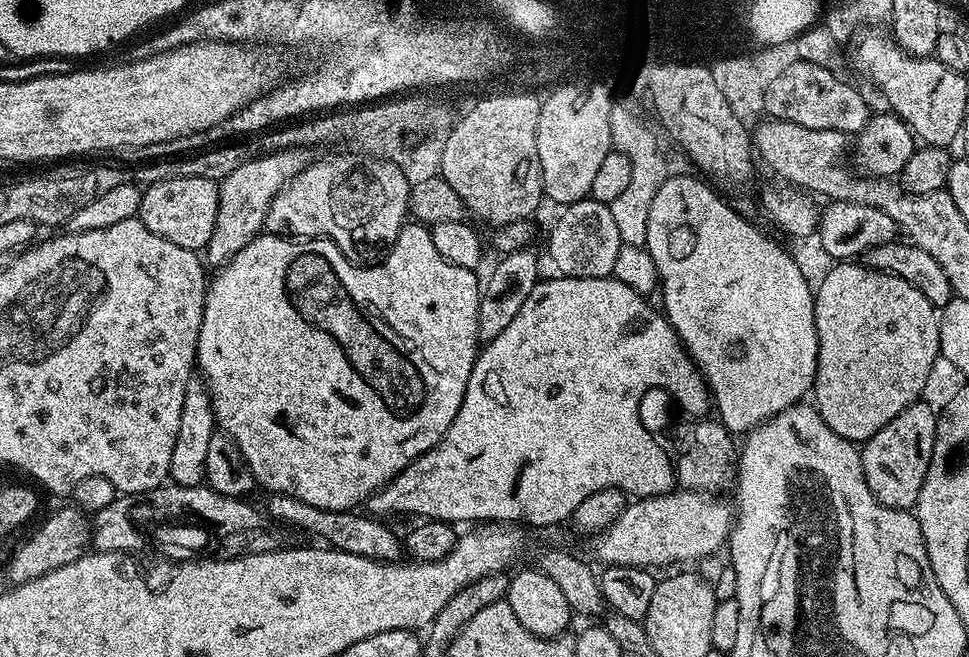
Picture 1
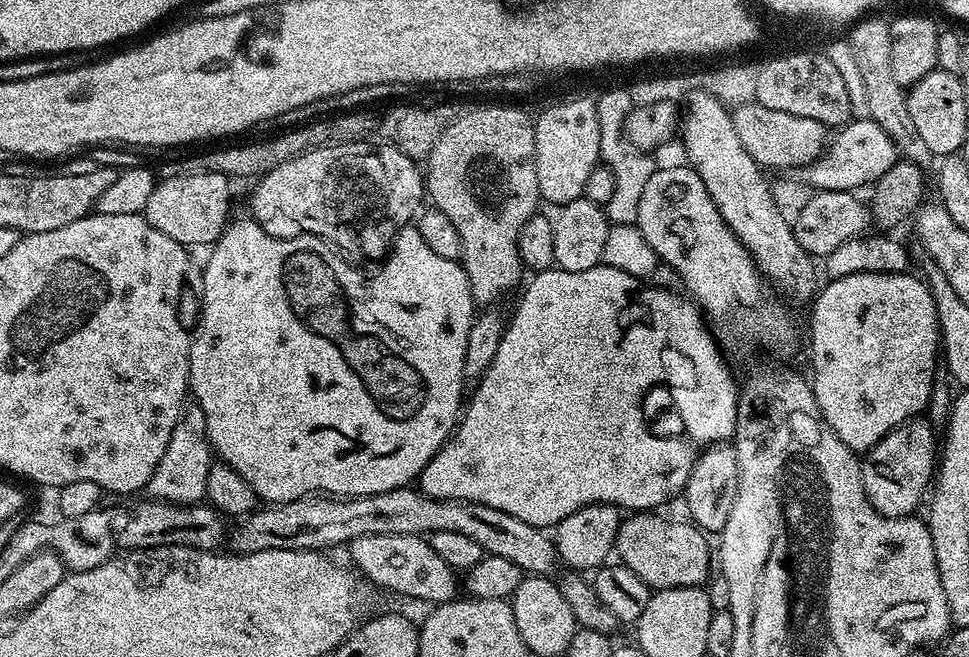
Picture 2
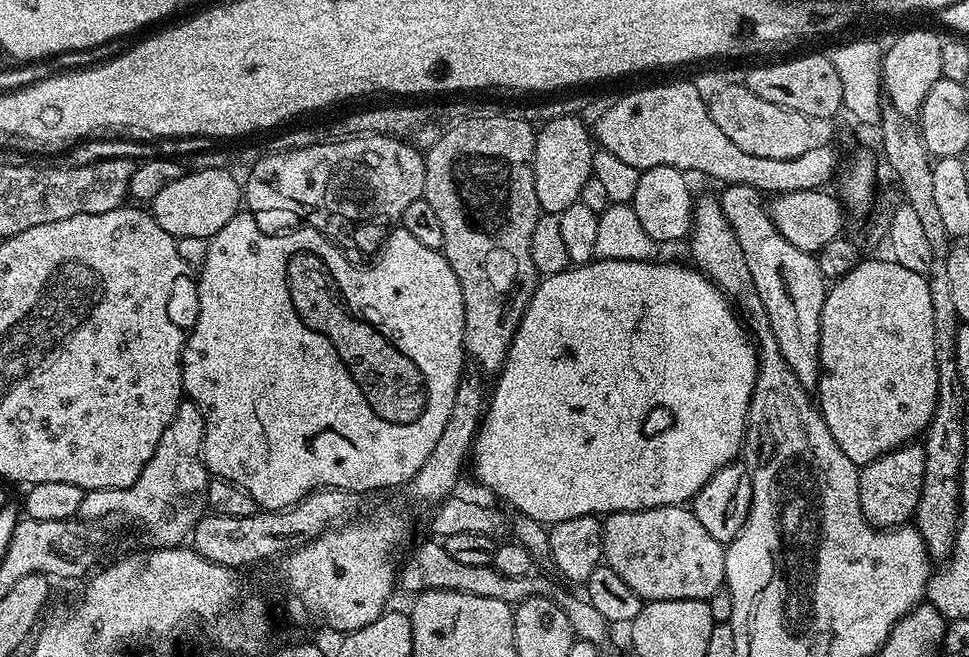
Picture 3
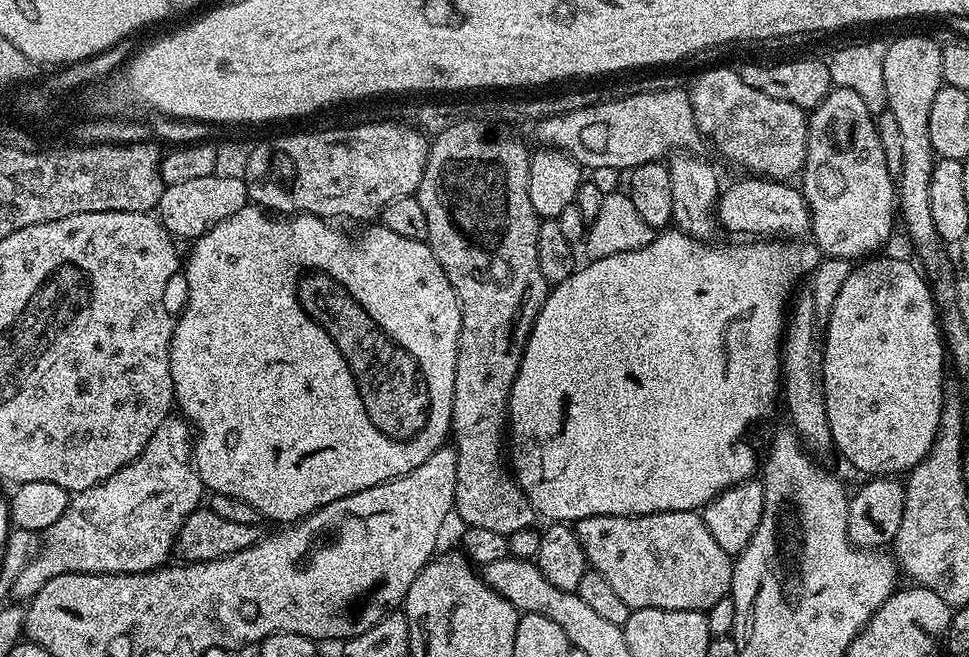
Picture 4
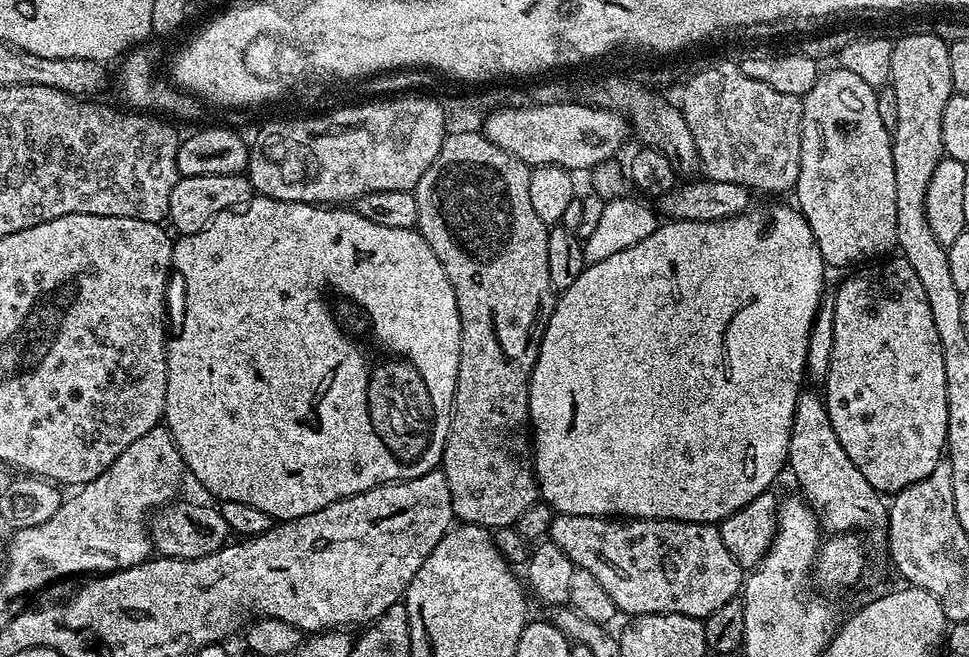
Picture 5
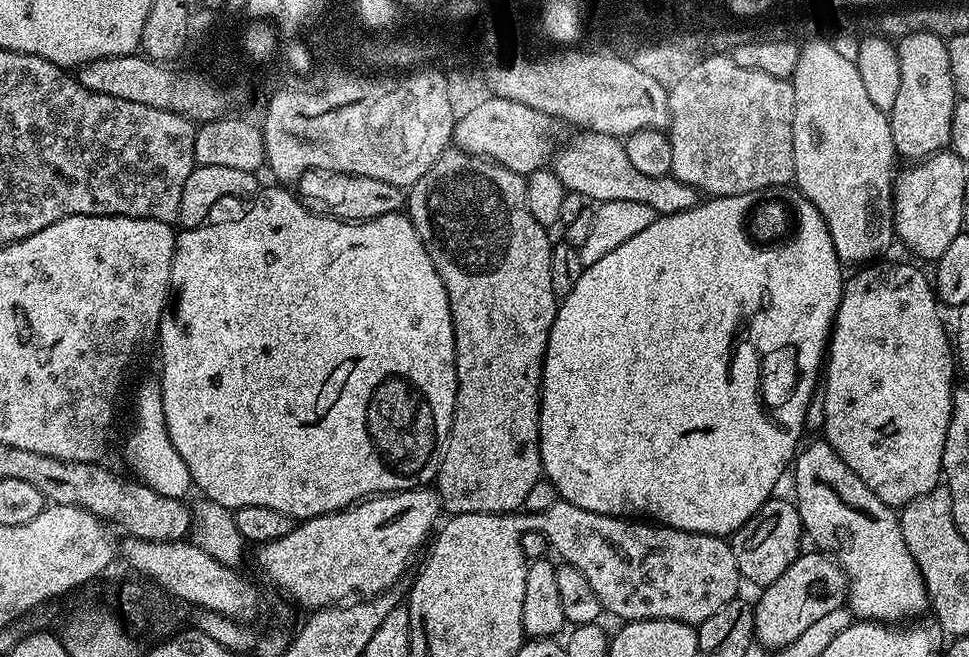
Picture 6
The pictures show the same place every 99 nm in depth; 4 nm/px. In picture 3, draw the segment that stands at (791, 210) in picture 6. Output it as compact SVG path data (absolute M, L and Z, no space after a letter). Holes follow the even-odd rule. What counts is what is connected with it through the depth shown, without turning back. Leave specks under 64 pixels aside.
M593 259L586 264L570 266L564 272L559 272L553 276L543 277L537 283L536 292L530 298L526 306L524 316L520 320L518 330L512 339L512 345L508 351L508 356L504 359L504 365L501 366L498 375L495 377L496 389L491 389L490 395L486 400L486 407L482 413L482 419L478 425L476 439L472 442L472 451L470 453L471 467L476 467L476 476L497 496L500 500L505 500L510 507L519 515L529 516L538 521L539 524L551 526L558 522L566 522L570 518L579 516L596 516L597 514L607 514L609 512L637 512L647 508L665 508L667 504L684 506L691 501L692 497L710 482L710 478L719 470L725 468L727 464L733 463L741 455L742 445L744 442L744 430L748 422L748 407L752 401L752 391L754 391L754 382L756 381L756 365L758 363L758 353L746 331L735 307L733 301L725 296L703 272L695 267L687 268L684 264L656 264L652 260L597 260ZM655 408L665 408L672 415L672 425L665 432L660 432L657 436L647 436L644 433L644 419L651 414Z

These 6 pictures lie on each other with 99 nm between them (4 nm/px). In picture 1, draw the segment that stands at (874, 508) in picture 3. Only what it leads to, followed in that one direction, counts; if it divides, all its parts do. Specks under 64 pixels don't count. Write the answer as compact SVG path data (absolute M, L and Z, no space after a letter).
M921 398L915 404L906 406L898 418L890 418L878 434L863 441L860 448L862 470L866 474L866 486L887 508L915 509L918 494L922 490L922 482L926 482L926 470L934 454L934 438L936 437L937 409Z

